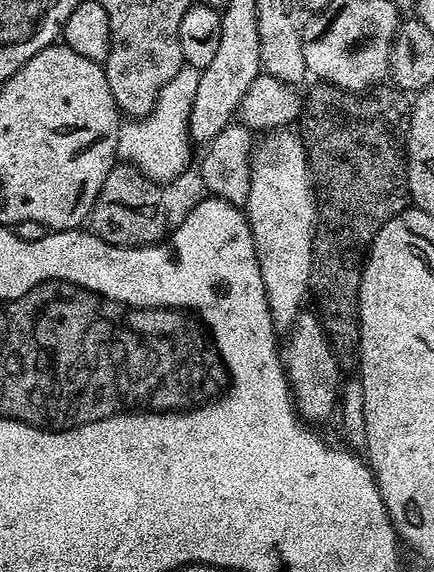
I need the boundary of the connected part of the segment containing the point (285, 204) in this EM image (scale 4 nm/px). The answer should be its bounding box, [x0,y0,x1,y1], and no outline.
[246,127,318,331]

